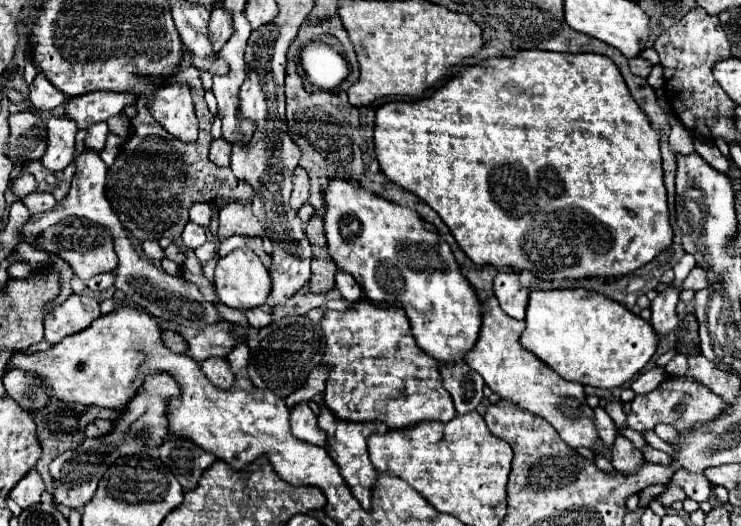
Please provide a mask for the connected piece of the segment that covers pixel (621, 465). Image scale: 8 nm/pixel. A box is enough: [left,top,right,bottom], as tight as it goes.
[610,433,644,471]

